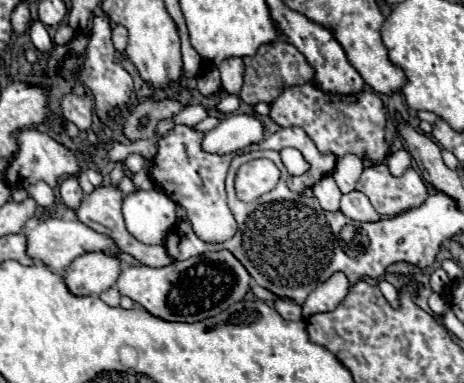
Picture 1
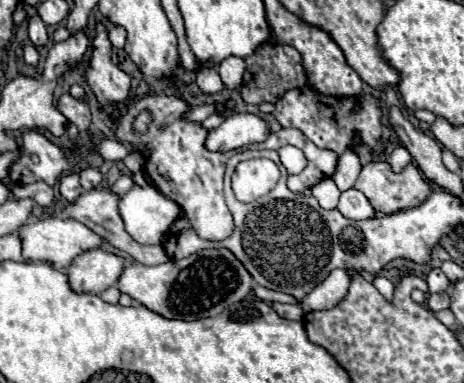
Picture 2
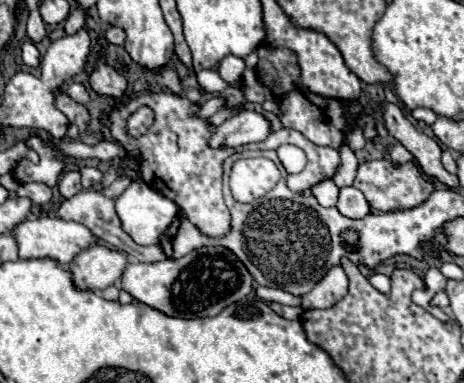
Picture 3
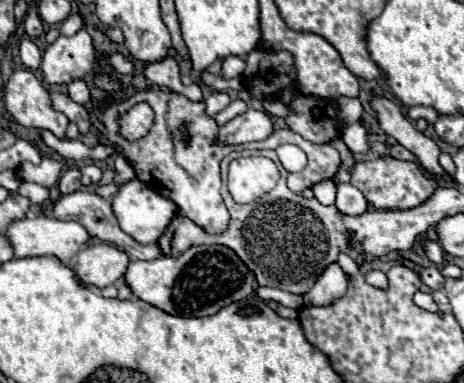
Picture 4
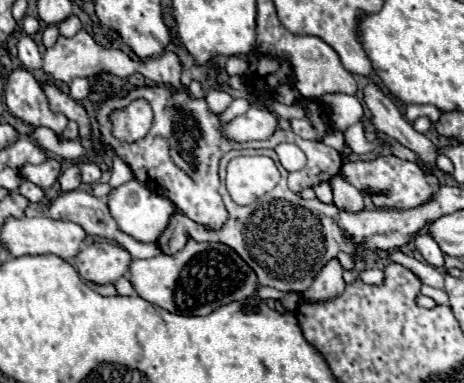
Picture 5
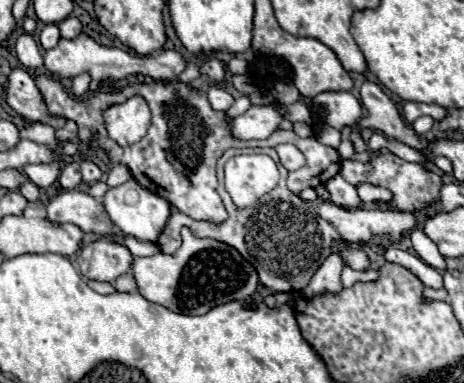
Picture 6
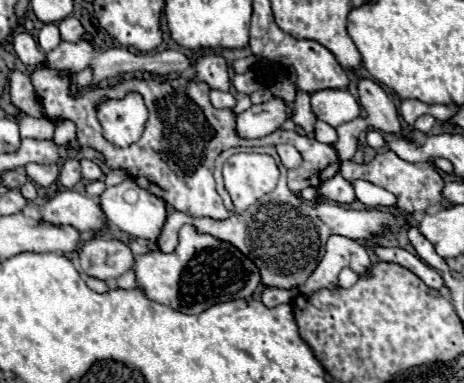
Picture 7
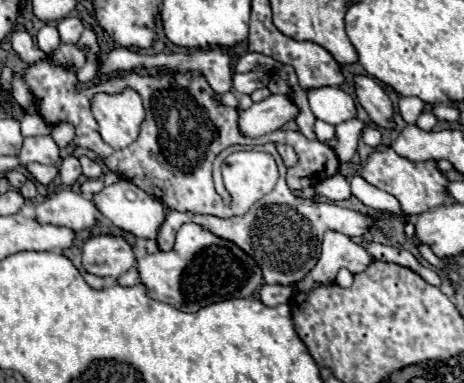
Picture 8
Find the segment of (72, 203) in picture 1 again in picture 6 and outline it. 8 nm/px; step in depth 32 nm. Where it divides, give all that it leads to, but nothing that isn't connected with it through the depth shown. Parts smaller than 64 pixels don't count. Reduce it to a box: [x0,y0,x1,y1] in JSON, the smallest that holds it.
[58,162,82,190]

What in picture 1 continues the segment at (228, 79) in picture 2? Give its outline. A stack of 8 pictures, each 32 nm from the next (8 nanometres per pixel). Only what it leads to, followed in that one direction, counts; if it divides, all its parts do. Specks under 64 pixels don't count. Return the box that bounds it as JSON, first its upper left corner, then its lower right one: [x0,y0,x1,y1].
[218,58,244,94]

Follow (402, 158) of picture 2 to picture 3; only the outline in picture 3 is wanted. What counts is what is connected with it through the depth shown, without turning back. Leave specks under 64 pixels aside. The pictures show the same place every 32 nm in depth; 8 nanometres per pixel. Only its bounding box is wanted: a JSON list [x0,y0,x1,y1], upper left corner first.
[390,144,414,164]

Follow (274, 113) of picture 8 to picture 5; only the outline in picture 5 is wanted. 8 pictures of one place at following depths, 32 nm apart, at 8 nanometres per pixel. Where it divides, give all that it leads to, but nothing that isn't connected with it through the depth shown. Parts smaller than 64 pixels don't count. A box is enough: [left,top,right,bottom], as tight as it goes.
[224,106,278,142]

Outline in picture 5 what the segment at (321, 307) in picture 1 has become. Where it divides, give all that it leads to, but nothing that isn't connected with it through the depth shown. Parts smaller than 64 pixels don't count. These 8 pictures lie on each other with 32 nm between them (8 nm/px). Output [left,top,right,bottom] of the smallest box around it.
[302,258,346,300]

